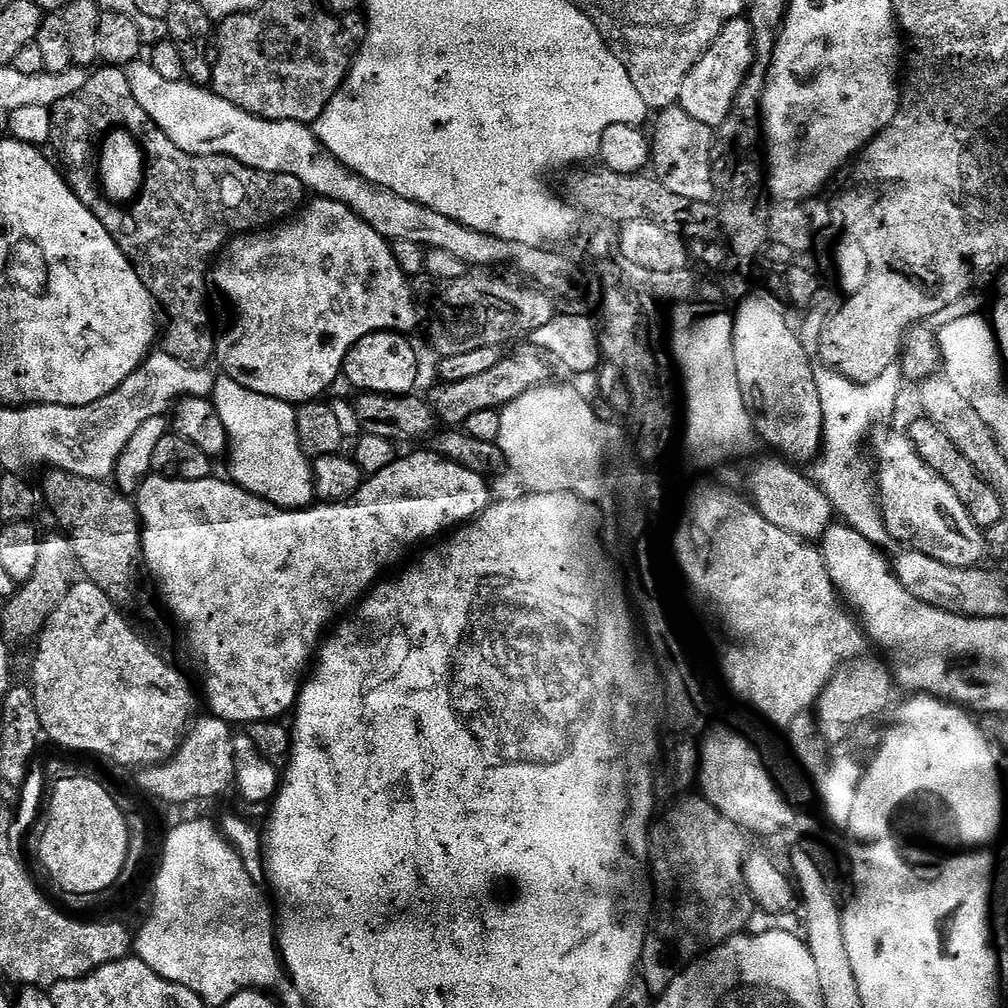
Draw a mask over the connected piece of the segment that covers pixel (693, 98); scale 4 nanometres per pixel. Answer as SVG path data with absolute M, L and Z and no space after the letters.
M744 18L729 20L680 81L679 108L699 123L723 125L732 112L732 103L751 69L753 59L752 25Z

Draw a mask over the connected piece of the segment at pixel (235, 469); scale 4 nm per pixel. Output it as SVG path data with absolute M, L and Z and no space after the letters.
M229 383L227 387L236 401L226 401L224 408L222 404L219 414L228 432L231 479L277 508L305 507L314 496L314 472L304 461L306 452L296 431L297 409L287 400L247 392L241 384Z

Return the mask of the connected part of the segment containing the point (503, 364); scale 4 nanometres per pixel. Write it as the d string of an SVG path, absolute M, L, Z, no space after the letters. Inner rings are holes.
M539 351L512 352L502 358L496 366L490 367L474 377L464 378L461 381L450 381L438 384L427 393L426 399L432 406L433 412L445 425L460 426L464 420L477 410L495 408L500 410L531 388L539 388L545 383L548 368L544 365L545 357ZM544 359L544 360L543 360Z

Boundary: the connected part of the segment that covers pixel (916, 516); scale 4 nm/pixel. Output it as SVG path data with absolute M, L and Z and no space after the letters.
M877 427L871 433L870 448L876 451L874 464L878 471L874 480L878 485L878 503L893 537L905 540L905 545L946 566L977 567L986 556L985 533L970 518L958 494L916 452L907 435Z

